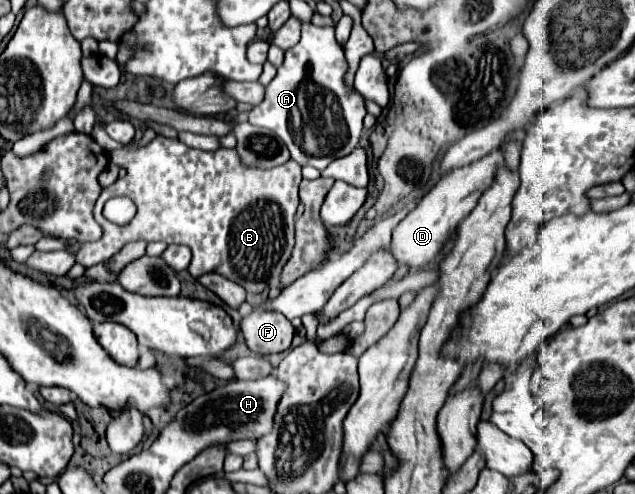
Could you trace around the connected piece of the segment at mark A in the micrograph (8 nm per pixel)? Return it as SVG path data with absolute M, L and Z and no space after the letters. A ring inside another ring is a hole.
M302 22L300 42L286 50L284 64L266 86L262 104L248 114L248 122L276 132L300 166L324 170L332 160L354 150L360 140L362 118L366 116L364 98L344 86L344 72L346 58L334 38L334 28Z

